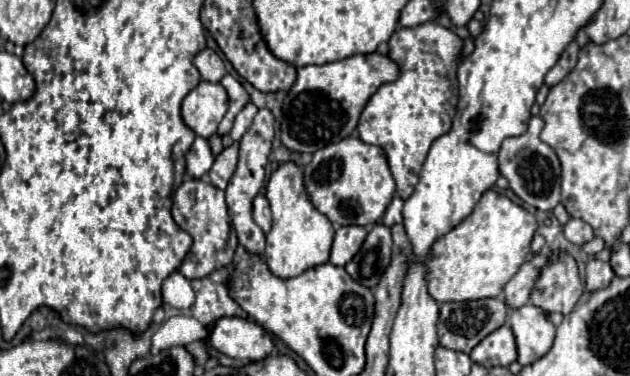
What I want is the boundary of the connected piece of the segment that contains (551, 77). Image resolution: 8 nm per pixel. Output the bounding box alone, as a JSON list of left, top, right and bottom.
[544,42,578,88]

